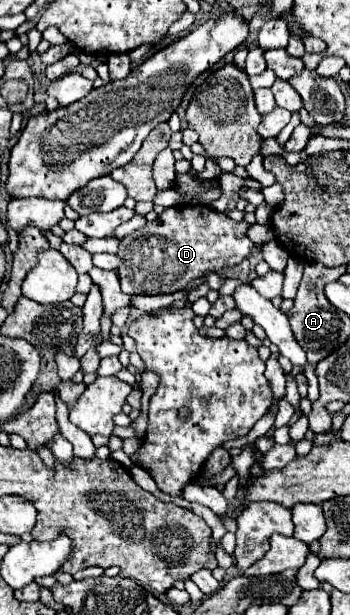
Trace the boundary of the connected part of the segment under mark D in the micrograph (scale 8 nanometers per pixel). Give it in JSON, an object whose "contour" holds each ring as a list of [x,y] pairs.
{"contour":[[[172,206],[166,208],[158,220],[148,222],[146,226],[134,230],[132,234],[122,238],[118,256],[122,258],[122,264],[118,266],[120,286],[124,294],[166,294],[176,292],[188,286],[190,280],[202,276],[210,270],[220,270],[226,266],[240,264],[252,250],[254,242],[246,236],[248,224],[246,222],[234,222],[226,214],[220,214],[208,206]]]}

